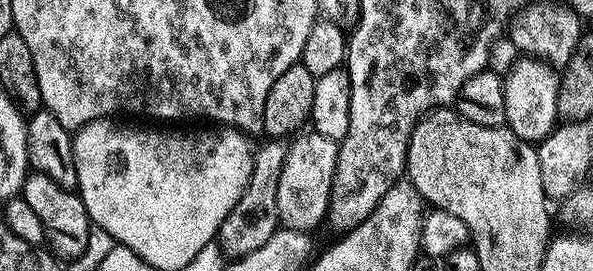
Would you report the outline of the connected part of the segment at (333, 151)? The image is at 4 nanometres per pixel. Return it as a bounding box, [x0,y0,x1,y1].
[279,133,338,232]

